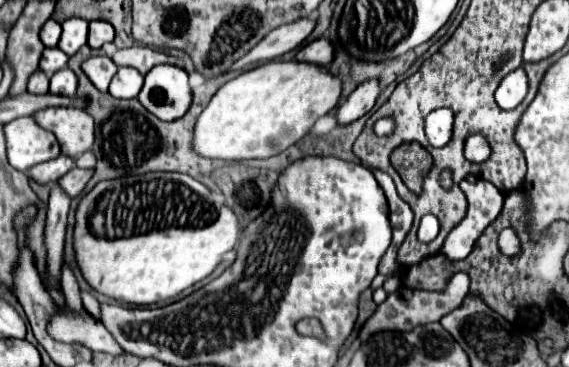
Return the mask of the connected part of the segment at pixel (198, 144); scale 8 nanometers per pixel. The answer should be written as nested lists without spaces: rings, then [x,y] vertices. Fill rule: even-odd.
[[[268,61],[222,85],[194,127],[194,151],[202,157],[240,161],[278,155],[300,141],[314,121],[330,113],[342,93],[342,81],[314,63]]]

